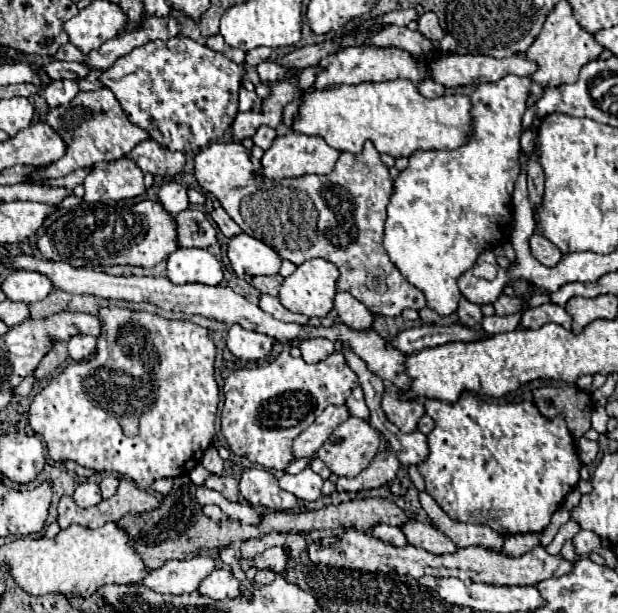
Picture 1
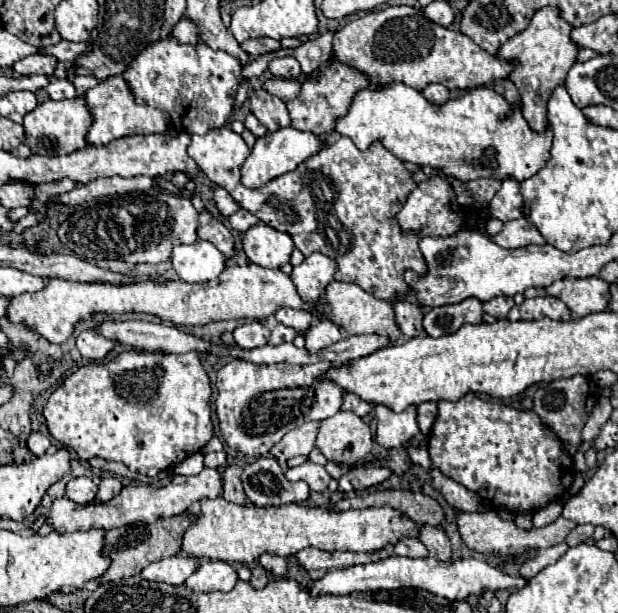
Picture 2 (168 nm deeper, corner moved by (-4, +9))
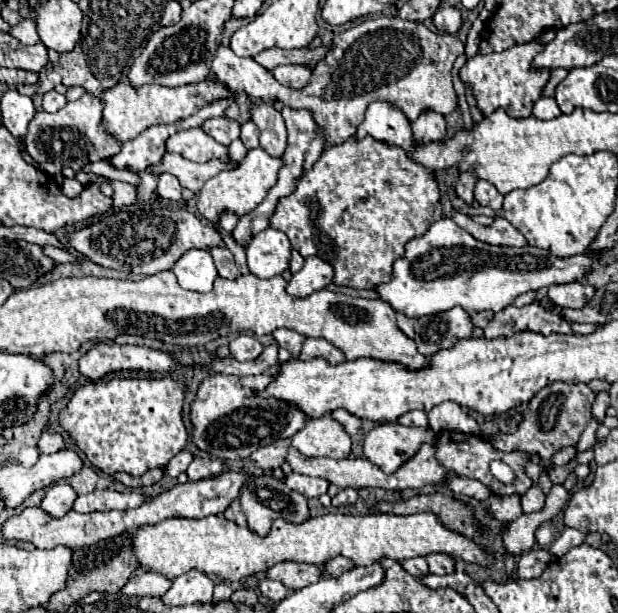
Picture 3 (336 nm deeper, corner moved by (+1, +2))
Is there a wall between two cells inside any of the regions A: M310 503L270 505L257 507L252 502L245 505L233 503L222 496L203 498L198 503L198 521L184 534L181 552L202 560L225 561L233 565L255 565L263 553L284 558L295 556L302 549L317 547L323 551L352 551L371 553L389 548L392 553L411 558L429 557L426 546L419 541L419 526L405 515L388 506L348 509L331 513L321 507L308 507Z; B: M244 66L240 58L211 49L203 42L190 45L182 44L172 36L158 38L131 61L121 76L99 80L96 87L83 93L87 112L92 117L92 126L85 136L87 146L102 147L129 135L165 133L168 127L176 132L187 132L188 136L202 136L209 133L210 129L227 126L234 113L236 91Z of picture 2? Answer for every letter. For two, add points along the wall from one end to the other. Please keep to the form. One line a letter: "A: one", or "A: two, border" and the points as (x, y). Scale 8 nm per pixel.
A: two, border (417, 537), (402, 536), (393, 544), (392, 548)
B: two, border (121, 75), (134, 101), (162, 110), (168, 118), (168, 126)

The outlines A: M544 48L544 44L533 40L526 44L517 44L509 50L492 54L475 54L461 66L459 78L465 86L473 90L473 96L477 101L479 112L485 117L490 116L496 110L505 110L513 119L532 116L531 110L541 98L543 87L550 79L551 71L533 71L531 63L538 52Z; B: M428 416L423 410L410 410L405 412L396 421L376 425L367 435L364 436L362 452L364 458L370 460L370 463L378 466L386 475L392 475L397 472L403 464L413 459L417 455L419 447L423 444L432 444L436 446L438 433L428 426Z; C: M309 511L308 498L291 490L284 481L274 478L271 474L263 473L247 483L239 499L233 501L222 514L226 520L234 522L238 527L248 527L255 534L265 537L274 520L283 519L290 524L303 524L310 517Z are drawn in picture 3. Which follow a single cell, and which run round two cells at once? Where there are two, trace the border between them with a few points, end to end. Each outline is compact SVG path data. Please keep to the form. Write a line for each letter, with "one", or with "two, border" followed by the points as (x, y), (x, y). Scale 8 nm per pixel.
A: one
B: two, border (395, 423), (411, 425), (427, 426)
C: two, border (238, 499), (244, 513), (248, 526)

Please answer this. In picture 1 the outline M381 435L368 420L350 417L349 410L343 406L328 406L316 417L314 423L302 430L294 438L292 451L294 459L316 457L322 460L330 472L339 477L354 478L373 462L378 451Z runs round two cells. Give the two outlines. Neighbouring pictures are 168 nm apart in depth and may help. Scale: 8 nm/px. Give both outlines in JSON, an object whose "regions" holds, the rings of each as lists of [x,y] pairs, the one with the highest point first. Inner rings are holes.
{"regions":[[[[345,405],[326,407],[309,428],[302,430],[298,437],[294,438],[292,445],[294,459],[315,457],[316,452],[324,445],[334,428],[346,421],[348,417],[350,414]]],[[[348,417],[334,428],[324,445],[318,449],[315,457],[319,458],[330,469],[330,472],[339,477],[354,478],[373,462],[378,451],[381,435],[373,428],[368,420]]]]}

